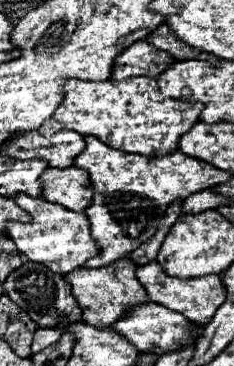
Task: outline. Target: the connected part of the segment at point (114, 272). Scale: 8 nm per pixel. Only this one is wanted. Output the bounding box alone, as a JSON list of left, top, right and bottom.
[64,255,148,327]

